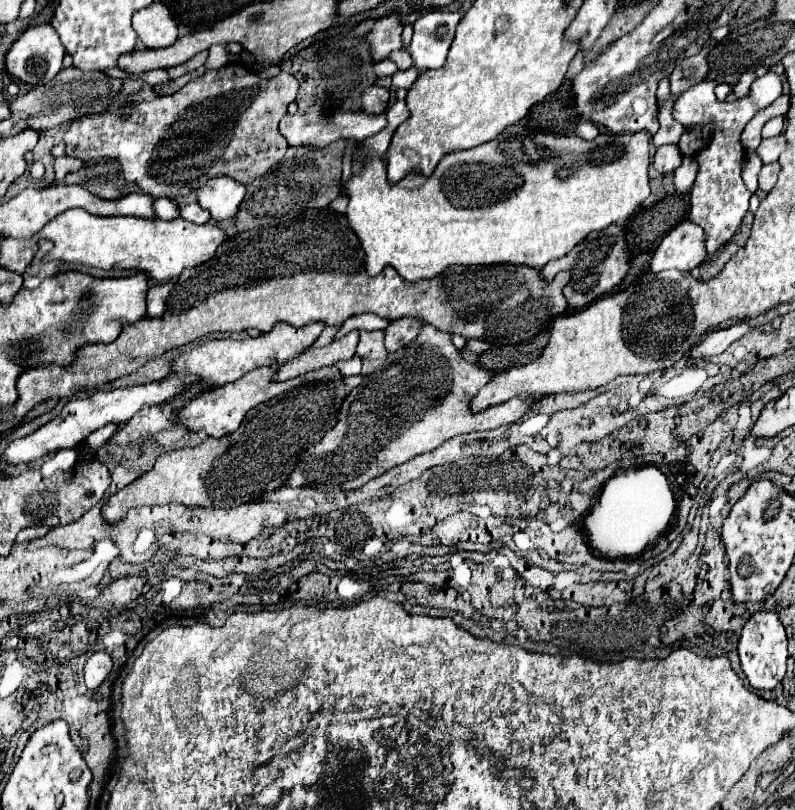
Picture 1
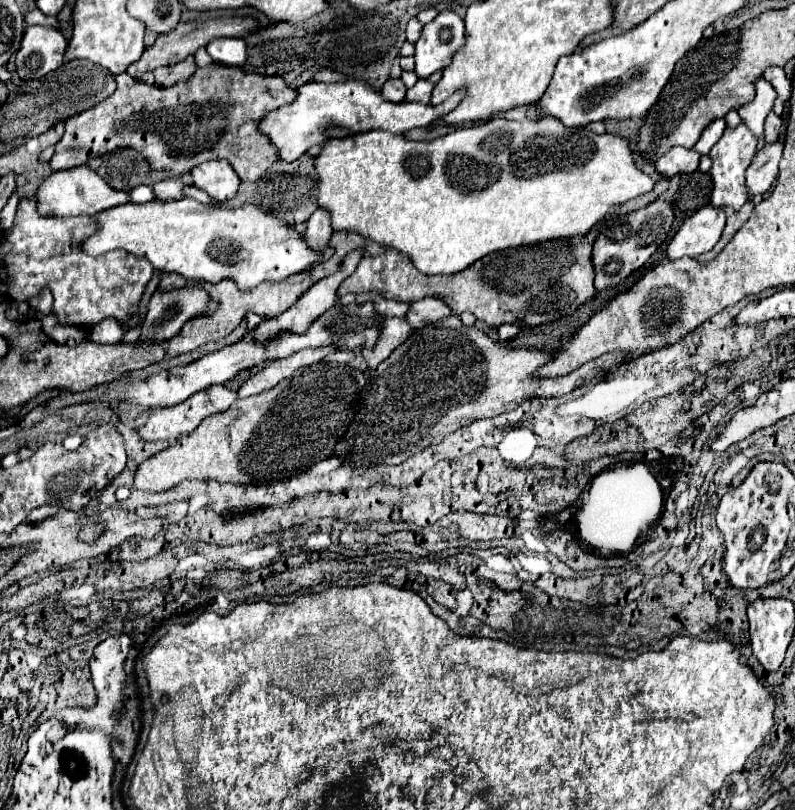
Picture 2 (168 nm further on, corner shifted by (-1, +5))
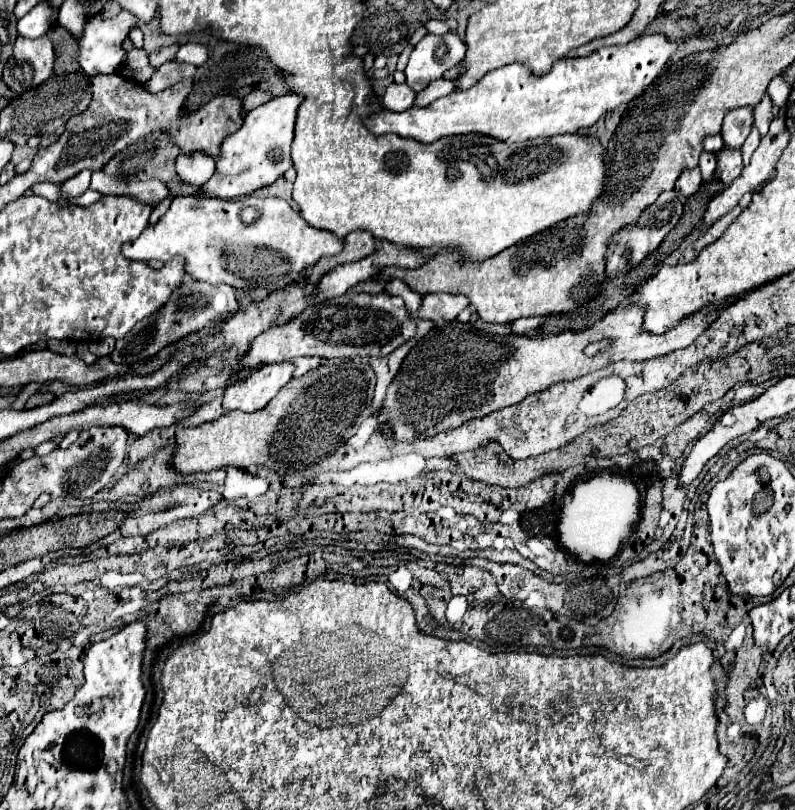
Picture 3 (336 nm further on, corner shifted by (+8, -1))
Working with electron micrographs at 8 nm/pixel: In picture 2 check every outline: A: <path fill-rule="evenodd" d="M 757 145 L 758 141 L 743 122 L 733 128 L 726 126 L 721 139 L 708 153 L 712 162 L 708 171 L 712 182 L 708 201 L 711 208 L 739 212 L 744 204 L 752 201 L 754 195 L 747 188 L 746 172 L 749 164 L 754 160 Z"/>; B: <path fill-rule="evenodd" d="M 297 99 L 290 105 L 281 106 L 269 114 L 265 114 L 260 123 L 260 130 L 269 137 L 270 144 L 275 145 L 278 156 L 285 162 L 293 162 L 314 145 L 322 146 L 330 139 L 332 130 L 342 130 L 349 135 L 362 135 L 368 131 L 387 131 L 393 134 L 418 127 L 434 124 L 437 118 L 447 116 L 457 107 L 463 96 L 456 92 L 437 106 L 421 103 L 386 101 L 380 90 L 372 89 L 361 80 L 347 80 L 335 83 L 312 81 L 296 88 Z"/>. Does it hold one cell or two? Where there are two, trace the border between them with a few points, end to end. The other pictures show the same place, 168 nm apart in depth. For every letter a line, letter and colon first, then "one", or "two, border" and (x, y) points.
A: one
B: one

